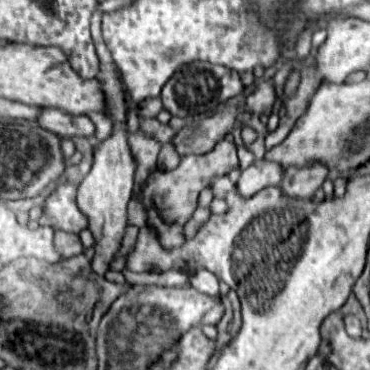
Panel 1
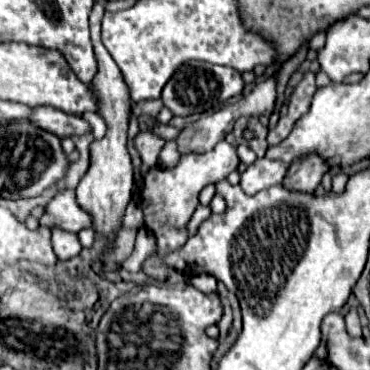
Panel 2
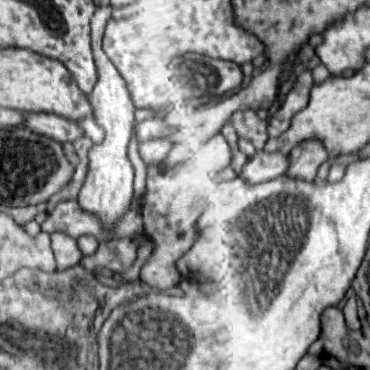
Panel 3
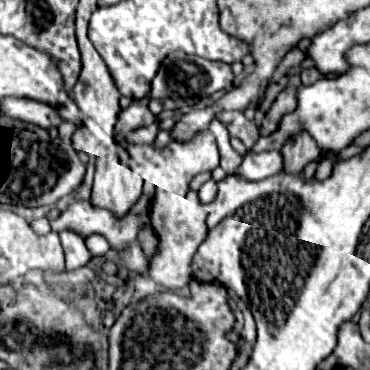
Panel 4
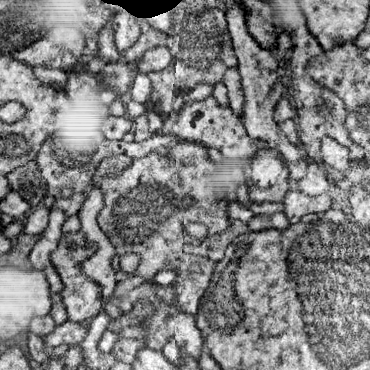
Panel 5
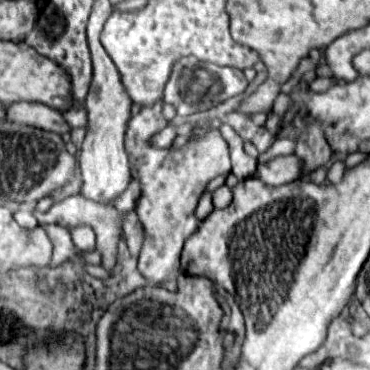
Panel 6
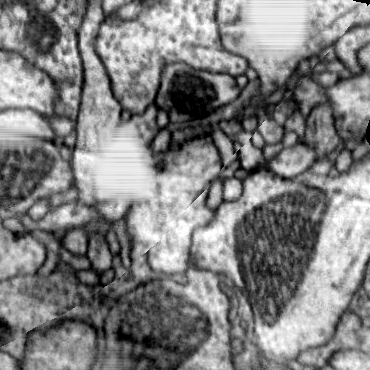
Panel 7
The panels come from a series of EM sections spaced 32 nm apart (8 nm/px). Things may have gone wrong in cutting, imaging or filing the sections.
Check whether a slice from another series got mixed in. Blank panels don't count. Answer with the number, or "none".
5

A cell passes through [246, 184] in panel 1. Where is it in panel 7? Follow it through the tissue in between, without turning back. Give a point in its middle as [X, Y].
[290, 163]

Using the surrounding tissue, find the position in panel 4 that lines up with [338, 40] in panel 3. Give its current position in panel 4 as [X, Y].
[327, 41]

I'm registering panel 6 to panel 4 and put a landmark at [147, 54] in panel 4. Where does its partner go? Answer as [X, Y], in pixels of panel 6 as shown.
[160, 60]

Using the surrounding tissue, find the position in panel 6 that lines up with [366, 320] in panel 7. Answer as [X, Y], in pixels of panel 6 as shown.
[358, 327]

